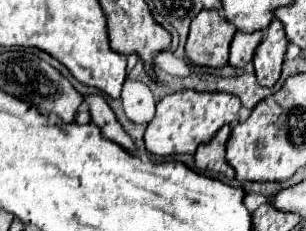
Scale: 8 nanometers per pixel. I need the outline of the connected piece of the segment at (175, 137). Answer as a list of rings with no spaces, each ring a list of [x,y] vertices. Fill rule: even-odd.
[[[184,89],[172,95],[166,95],[156,105],[156,115],[148,123],[144,141],[146,149],[154,155],[172,155],[172,153],[194,153],[200,143],[212,139],[212,135],[222,125],[238,123],[240,99],[232,93],[200,93],[194,89]]]

